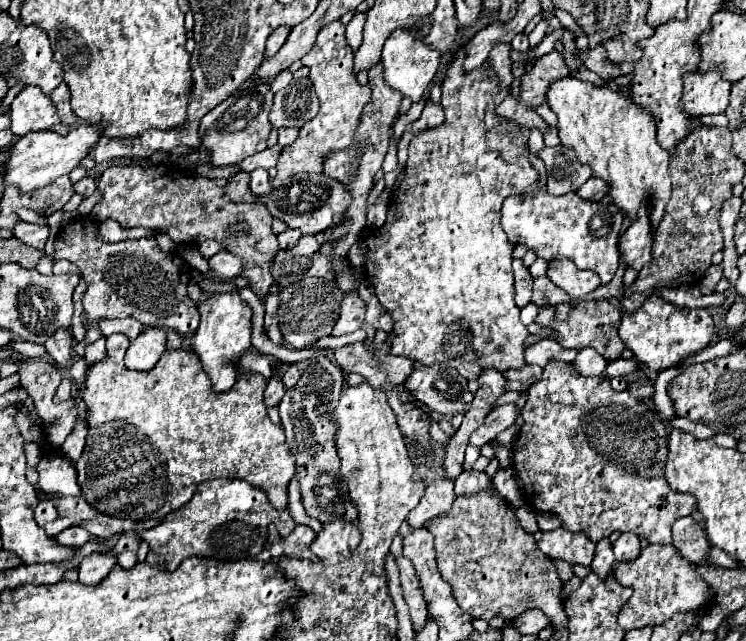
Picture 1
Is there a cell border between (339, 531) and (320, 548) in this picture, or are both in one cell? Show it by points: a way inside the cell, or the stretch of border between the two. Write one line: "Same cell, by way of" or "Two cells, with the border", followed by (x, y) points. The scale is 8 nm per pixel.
Same cell, by way of (326, 534)

